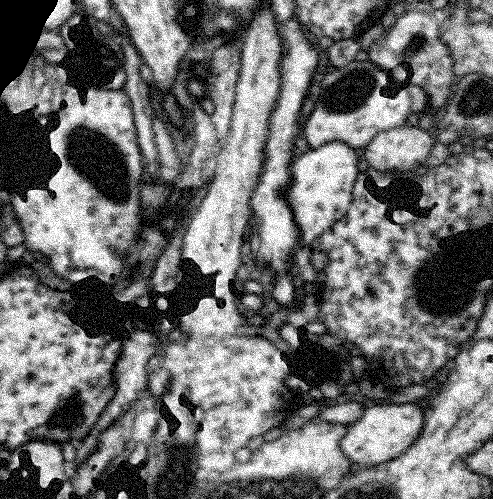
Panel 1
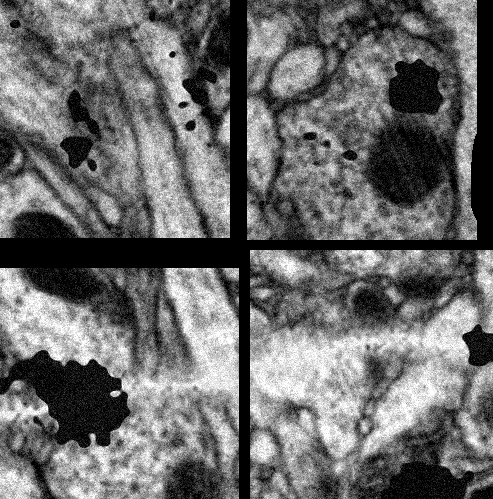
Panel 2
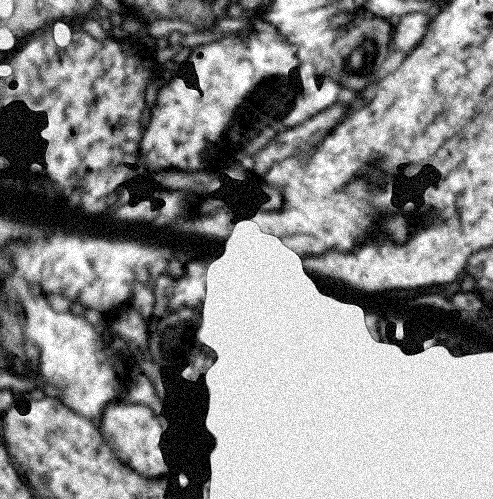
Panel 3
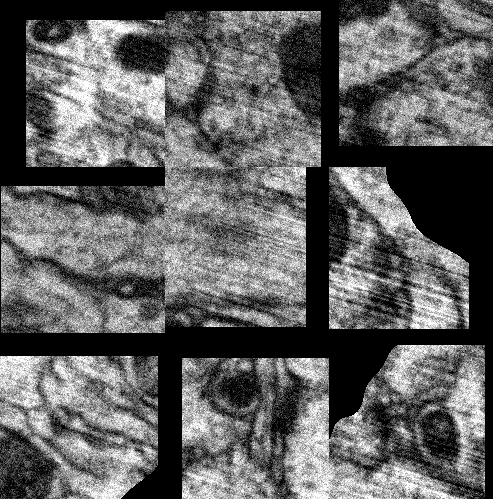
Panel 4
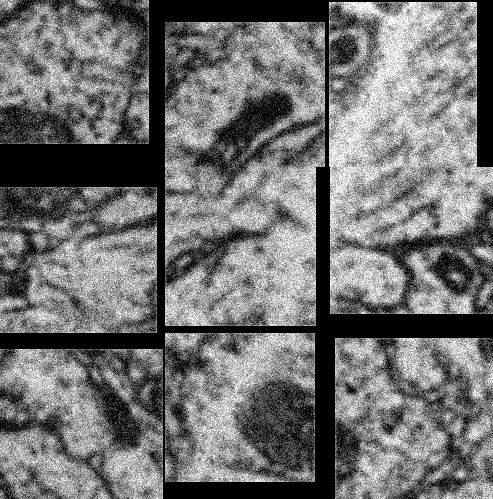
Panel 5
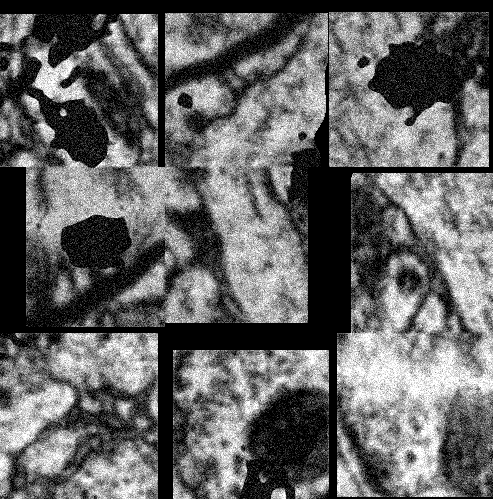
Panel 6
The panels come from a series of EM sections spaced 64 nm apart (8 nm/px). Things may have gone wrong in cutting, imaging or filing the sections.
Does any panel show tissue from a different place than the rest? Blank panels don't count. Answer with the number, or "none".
none

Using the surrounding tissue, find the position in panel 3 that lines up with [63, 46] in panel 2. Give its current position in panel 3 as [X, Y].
[455, 151]

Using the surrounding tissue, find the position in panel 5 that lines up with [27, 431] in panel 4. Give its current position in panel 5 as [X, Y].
[46, 225]

